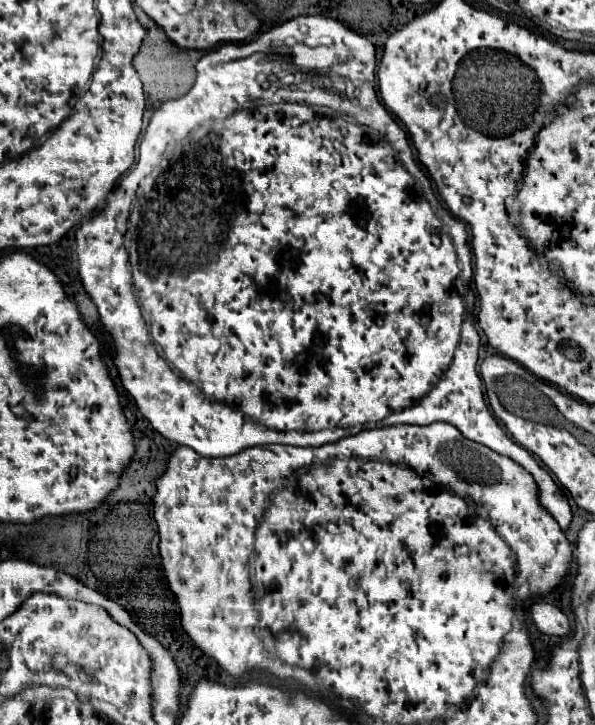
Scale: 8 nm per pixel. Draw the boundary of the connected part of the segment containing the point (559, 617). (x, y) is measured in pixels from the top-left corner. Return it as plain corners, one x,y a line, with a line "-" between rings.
534,602
530,606
530,620
540,632
548,636
564,638
570,634
570,620
548,602

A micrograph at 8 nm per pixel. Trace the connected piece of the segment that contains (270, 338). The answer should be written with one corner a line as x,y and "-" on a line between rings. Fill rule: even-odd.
298,16
293,19
288,20
276,26
276,28
272,28
272,30
268,30
267,32
261,33
258,35
258,38
254,38
249,42
242,43
231,43
228,42
226,44
222,44
218,47
218,49
213,49
207,52
196,64
196,70
198,70
198,76
196,76
196,84
192,86
192,90
188,92
188,94
184,94
182,98
176,98
176,100
170,100
170,102
164,102
154,114
152,114
152,118
150,118
150,124
148,124
148,130
146,130
146,134
144,134
144,140
142,140
142,144
140,144
140,152
138,152
138,162
134,164
134,168
118,182
118,186
108,194
108,200
106,200
106,206
104,206
104,210
100,212
100,216
90,216
88,220
84,220
84,222
80,222
80,226
76,228
76,248
78,248
78,272
80,272
80,278
82,278
82,284
84,284
84,288
86,288
86,292
92,296
92,300
94,300
94,304
98,306
98,312
100,312
100,320
102,320
102,324
104,324
104,328
112,334
112,338
114,338
114,342
116,342
116,358
114,358
114,364
116,364
116,368
118,368
118,374
120,374
120,380
122,380
122,384
124,384
124,388
130,392
130,396
136,400
136,406
138,406
138,410
144,414
144,418
148,418
148,422
152,424
152,428
154,430
158,430
166,440
170,440
170,442
176,442
176,444
180,444
180,446
188,446
188,448
194,448
200,456
206,456
206,458
218,458
218,456
234,456
234,454
238,454
238,452
242,452
242,450
246,450
246,448
254,448
254,446
268,446
268,444
290,444
290,446
322,446
322,444
328,444
328,442
336,442
336,440
340,440
340,438
344,438
344,436
350,436
350,434
356,434
358,430
362,430
364,426
360,426
360,428
350,428
350,426
356,426
356,424
366,424
368,420
380,420
380,422
376,422
374,424
374,428
382,428
382,426
392,426
392,424
416,424
416,426
426,426
426,424
432,424
432,422
448,422
448,424
452,424
452,426
456,426
460,432
462,432
462,436
464,438
468,438
468,440
472,440
472,442
478,442
478,444
484,444
484,446
488,446
490,450
494,450
494,452
498,452
498,454
502,454
502,456
508,456
510,460
514,460
516,464
520,464
526,472
530,472
532,474
532,478
534,478
534,482
536,482
536,486
538,486
538,502
540,502
540,506
542,508
546,508
550,514
552,514
552,518
560,524
560,528
564,530
564,528
568,528
568,524
570,524
570,518
572,518
572,512
570,512
570,504
566,502
566,496
564,496
564,492
556,486
556,482
552,480
552,476
544,470
544,468
540,468
540,464
522,448
522,446
518,446
516,442
512,442
508,436
506,436
506,432
498,426
498,422
496,422
496,418
492,416
492,412
488,410
488,406
486,406
486,402
484,402
484,394
482,394
482,380
480,380
480,376
478,372
476,372
476,362
478,362
479,358
479,349
480,349
480,337
478,334
477,326
472,316
465,316
466,314
466,300
464,300
464,296
466,296
466,292
468,292
468,288
470,288
470,276
472,276
472,268
470,268
470,260
472,260
472,251
470,245
468,243
468,232
466,232
466,224
462,222
462,220
456,220
446,208
444,208
444,204
440,204
440,200
438,200
438,196
436,196
436,192
432,190
432,182
430,182
430,178
426,176
426,172
420,168
420,164
414,160
414,154
412,154
412,148
410,148
410,142
408,142
408,136
406,136
406,132
400,128
400,124
398,122
394,122
394,118
388,114
388,110
380,104
380,100
378,100
378,96
376,96
376,90
374,90
374,70
376,70
376,48
374,48
374,44
366,38
366,36
362,36
362,34
356,34
356,32
352,32
350,28
346,28
344,24
340,24
340,22
336,22
336,20
332,20
332,18
328,16
-
286,84
300,84
300,88
304,88
304,92
308,92
308,104
320,104
320,106
328,106
328,108
334,108
334,110
338,110
338,112
344,112
344,114
348,114
350,118
354,118
356,122
358,120
364,120
364,124
368,124
368,126
372,126
372,128
378,128
378,130
366,130
364,126
360,126
360,124
356,124
356,122
348,122
348,120
344,120
342,116
326,116
326,110
322,110
322,108
316,108
316,106
308,106
308,104
290,104
290,102
280,102
280,104
262,104
262,102
252,102
252,104
248,104
246,108
242,108
246,102
250,102
250,100
258,100
258,98
264,98
264,100
270,100
270,102
276,102
276,100
288,100
288,92
286,92
-
354,84
360,84
356,90
352,90
352,88
348,88
348,86
354,86
-
412,176
418,180
418,182
422,182
422,186
428,186
426,190
426,196
424,196
424,192
420,192
420,184
416,184
416,180
412,180
-
144,178
144,188
138,188
138,182
-
248,312
252,312
252,320
246,320
246,314

